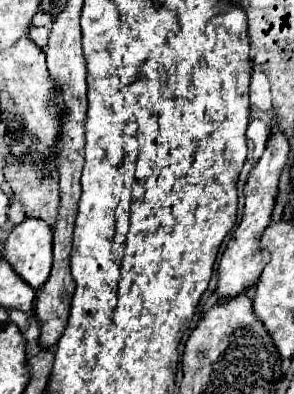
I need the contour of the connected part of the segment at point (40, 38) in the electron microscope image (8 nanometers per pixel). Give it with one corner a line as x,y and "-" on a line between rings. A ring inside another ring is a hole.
36,27
28,33
28,37
32,39
32,43
36,43
40,49
44,49
48,45
48,33
50,33
48,27

